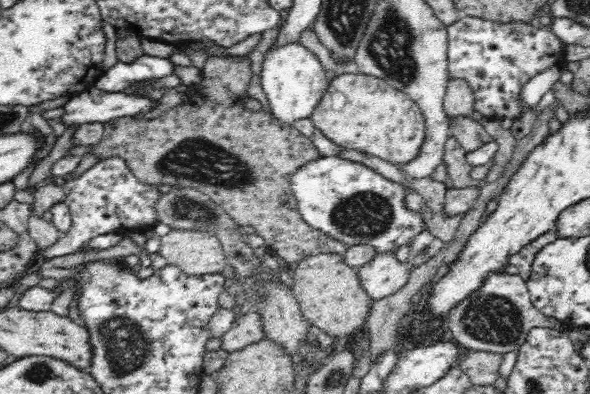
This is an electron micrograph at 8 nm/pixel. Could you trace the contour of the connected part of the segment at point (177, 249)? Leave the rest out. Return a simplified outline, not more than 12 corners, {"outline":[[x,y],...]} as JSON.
{"outline":[[172,229],[160,256],[190,276],[221,273],[226,255],[204,230]]}

